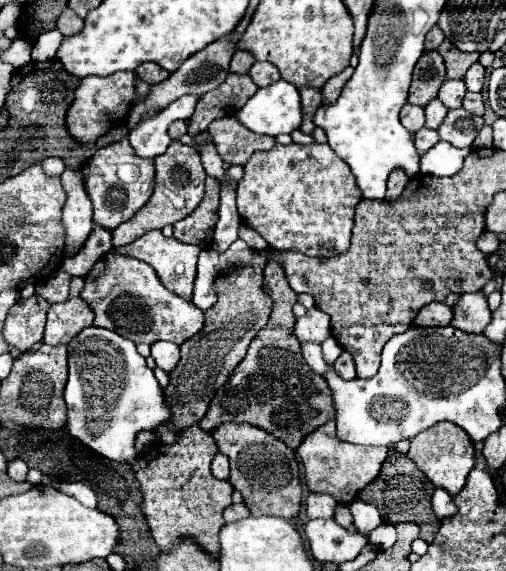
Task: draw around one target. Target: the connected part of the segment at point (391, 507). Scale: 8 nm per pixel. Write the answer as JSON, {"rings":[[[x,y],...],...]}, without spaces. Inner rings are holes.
{"rings":[[[393,447],[389,449],[389,455],[381,467],[381,473],[375,481],[371,481],[361,493],[361,501],[371,503],[379,509],[381,519],[385,523],[403,523],[403,521],[413,521],[419,525],[419,537],[427,543],[431,543],[439,531],[439,519],[435,517],[433,509],[431,509],[431,495],[433,495],[435,487],[433,483],[417,469],[417,465],[407,457],[397,453]]]}

